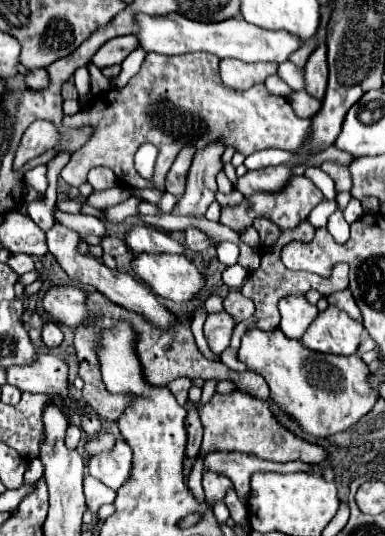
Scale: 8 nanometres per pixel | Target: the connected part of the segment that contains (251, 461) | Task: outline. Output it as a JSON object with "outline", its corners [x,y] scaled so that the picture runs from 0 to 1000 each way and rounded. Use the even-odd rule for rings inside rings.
{"outline":[[[556,841],[535,849],[530,860],[535,875],[566,879],[587,886],[618,920],[618,927],[639,938],[639,927],[649,924],[649,890],[660,879],[717,879],[717,882],[774,882],[774,879],[805,879],[805,868],[779,864],[779,860],[748,860],[748,864],[706,864],[670,856],[660,849],[618,845],[618,841]]]}

